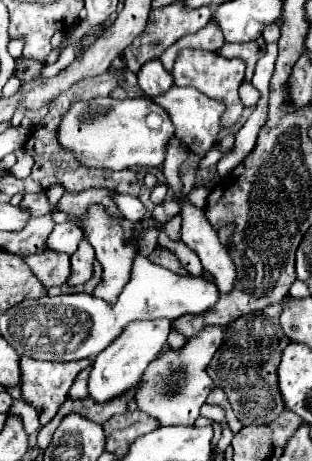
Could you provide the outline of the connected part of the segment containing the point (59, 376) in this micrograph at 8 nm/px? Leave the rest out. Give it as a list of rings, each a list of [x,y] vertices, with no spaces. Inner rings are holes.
[[[22,356],[20,358],[20,368],[22,368],[22,398],[26,404],[34,406],[38,410],[40,416],[40,424],[48,424],[54,414],[58,412],[58,406],[66,400],[66,394],[74,382],[74,378],[78,376],[80,370],[84,370],[86,366],[90,366],[92,360],[76,360],[76,362],[44,362],[44,360],[34,360],[30,356]]]

